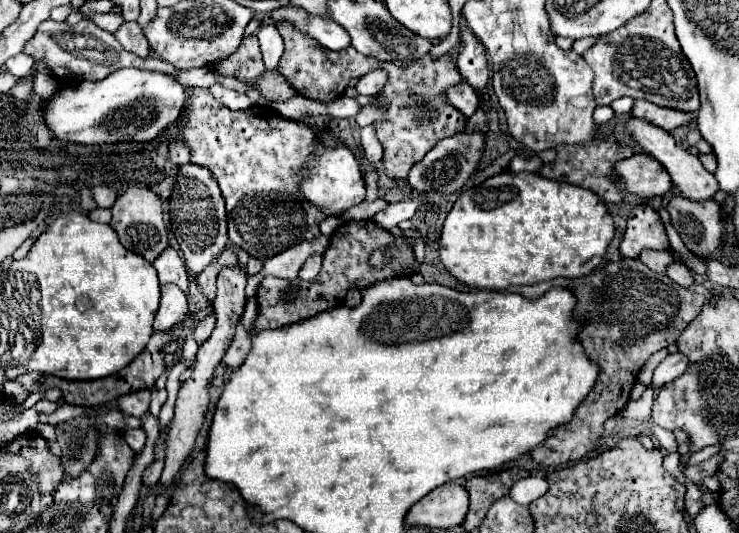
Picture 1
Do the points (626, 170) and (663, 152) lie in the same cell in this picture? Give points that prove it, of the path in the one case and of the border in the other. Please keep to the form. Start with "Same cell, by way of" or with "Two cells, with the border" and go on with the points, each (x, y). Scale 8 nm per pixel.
Two cells, with the border (640, 151), (656, 158), (664, 166), (672, 177), (673, 185)

